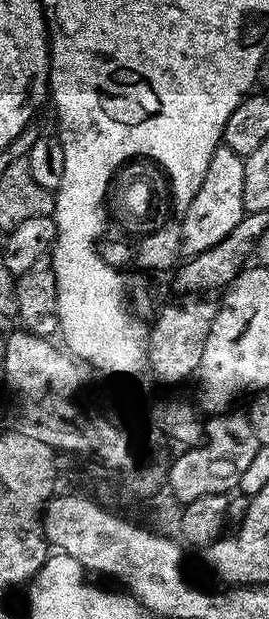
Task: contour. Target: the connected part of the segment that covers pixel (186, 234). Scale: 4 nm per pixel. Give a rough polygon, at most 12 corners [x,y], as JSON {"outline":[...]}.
{"outline":[[218,146],[183,213],[189,254],[219,246],[247,215],[245,162]]}

